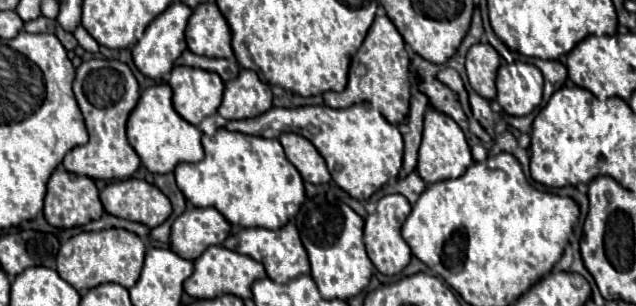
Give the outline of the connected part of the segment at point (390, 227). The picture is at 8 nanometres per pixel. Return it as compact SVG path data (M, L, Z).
M387 194L377 202L377 214L371 214L365 220L365 230L363 230L363 242L367 246L367 254L375 268L385 274L385 276L395 276L399 274L411 260L411 248L401 236L401 226L405 218L411 212L411 204L405 196L401 194Z

